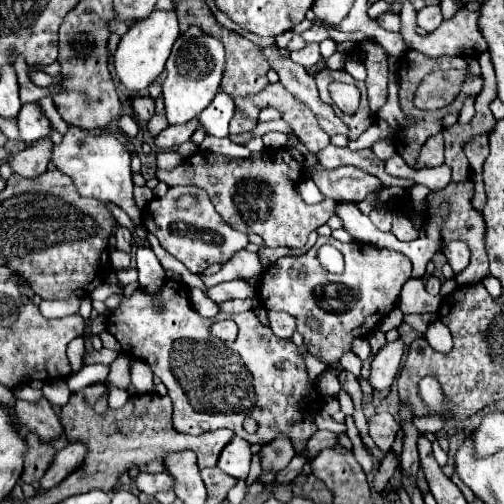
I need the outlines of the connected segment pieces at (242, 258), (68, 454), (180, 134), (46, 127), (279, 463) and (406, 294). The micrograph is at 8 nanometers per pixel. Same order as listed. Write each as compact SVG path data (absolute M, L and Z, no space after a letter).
M239 250L229 262L223 264L223 268L217 274L211 274L211 276L199 274L199 278L203 280L203 284L207 288L211 288L215 284L221 284L221 282L227 282L227 280L235 280L237 276L247 280L247 278L251 278L253 274L259 274L259 272L261 272L261 264L259 264L257 254L247 252L247 250Z
M71 442L67 444L63 450L57 452L51 468L47 470L47 474L41 480L41 490L37 492L45 492L53 486L57 486L61 480L65 480L71 472L75 472L87 456L87 446L83 442Z
M193 118L193 122L185 122L181 126L167 126L159 136L155 136L155 146L161 150L175 150L183 142L191 138L191 134L199 128L199 120Z
M29 102L23 104L19 116L17 116L17 124L19 124L19 132L21 132L21 140L25 144L43 140L51 134L51 122L49 118L43 114L41 106L37 102Z
M277 438L269 446L263 446L259 450L259 456L261 456L261 468L277 474L291 462L291 458L295 456L295 450L287 438Z
M409 280L405 288L401 290L399 296L399 310L403 314L413 314L413 312L427 312L427 314L437 314L442 302L441 296L436 299L427 294L425 286L421 280Z

